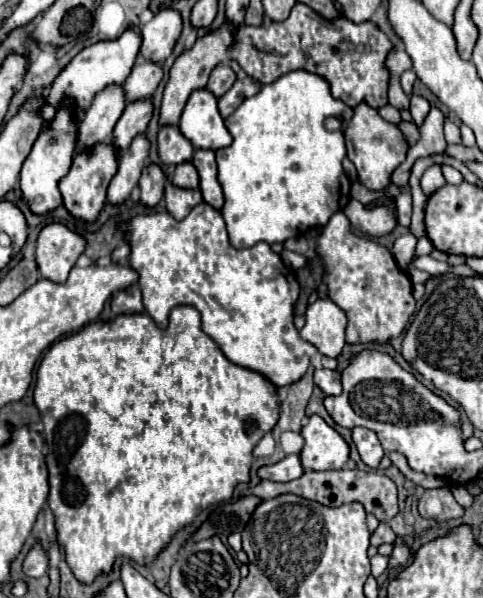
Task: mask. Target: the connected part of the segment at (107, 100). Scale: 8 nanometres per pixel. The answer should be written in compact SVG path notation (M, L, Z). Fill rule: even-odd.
M108 87L108 91L100 91L92 107L80 119L76 131L78 149L90 149L98 143L110 143L112 129L120 119L124 107L126 107L126 99L122 87Z

